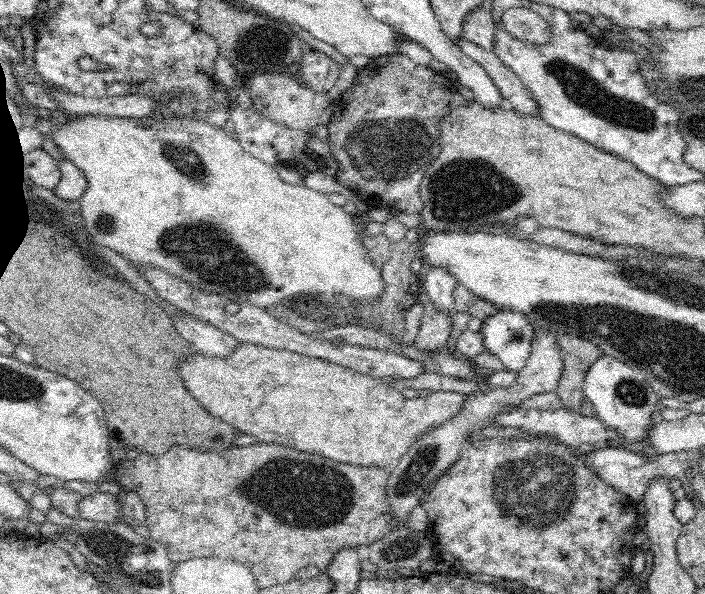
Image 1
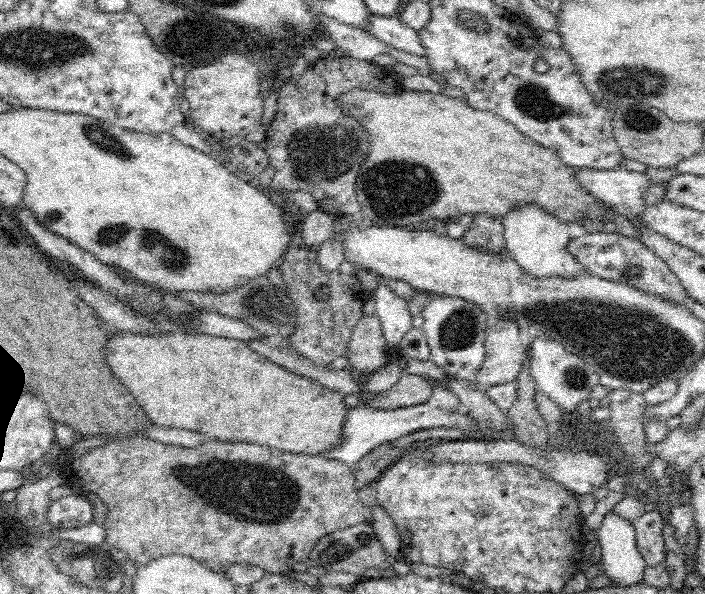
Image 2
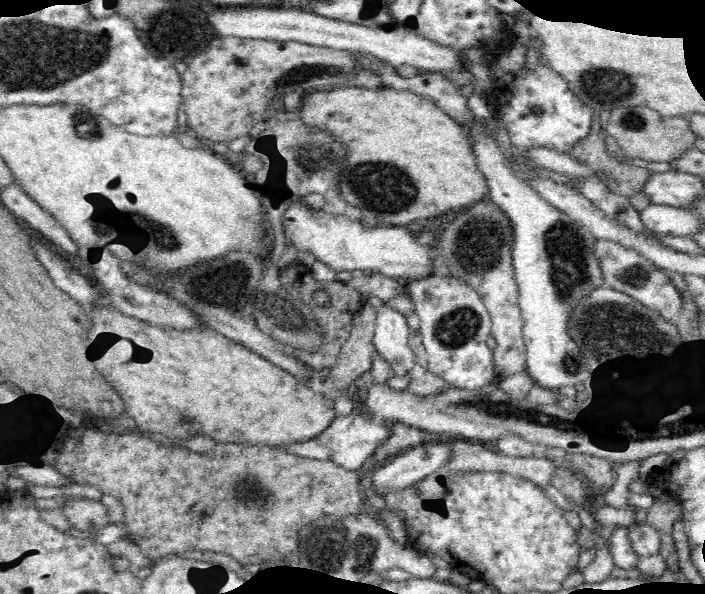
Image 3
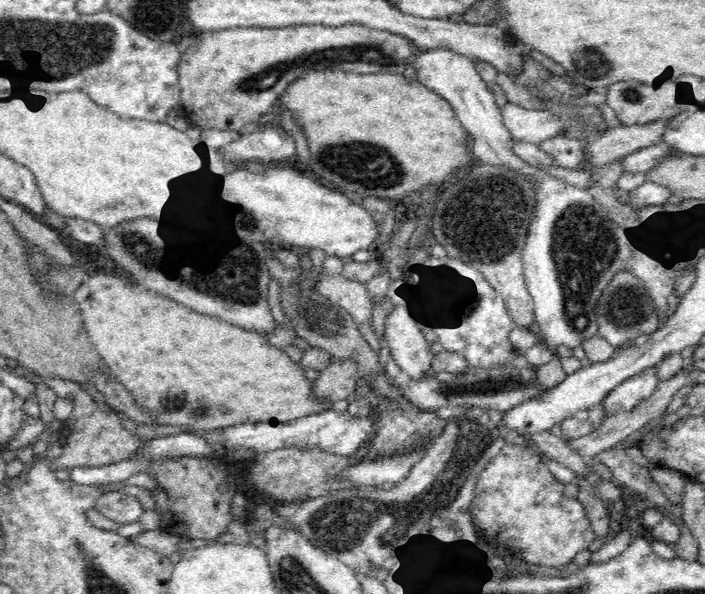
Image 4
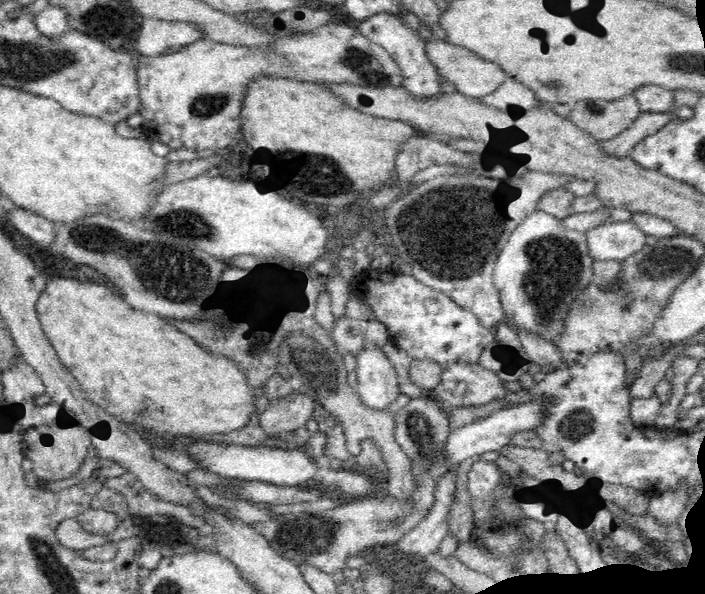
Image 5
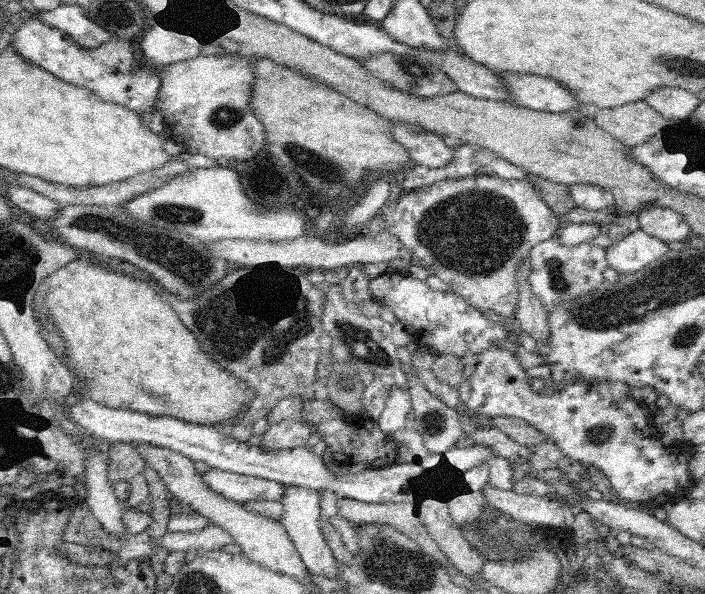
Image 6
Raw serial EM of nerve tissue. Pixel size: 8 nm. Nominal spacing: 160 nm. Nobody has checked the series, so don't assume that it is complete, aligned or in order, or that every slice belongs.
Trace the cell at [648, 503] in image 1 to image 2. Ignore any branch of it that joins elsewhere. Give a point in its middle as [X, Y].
[622, 562]

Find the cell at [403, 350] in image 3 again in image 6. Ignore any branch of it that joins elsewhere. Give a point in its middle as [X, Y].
[398, 403]

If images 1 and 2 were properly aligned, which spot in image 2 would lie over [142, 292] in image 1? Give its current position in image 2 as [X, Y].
[90, 294]

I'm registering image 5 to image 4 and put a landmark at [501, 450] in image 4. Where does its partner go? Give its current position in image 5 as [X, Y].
[466, 466]

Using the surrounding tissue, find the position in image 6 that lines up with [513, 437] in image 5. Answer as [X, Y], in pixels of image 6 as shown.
[534, 444]

